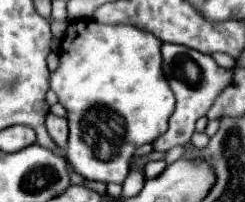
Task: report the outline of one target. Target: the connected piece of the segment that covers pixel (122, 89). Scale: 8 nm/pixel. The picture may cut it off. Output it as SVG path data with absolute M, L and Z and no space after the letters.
M94 19L70 21L60 41L60 67L50 75L50 89L68 111L70 139L66 159L82 177L102 183L124 183L134 151L140 145L156 141L168 129L176 99L162 73L160 45L160 39L138 27L102 25Z

